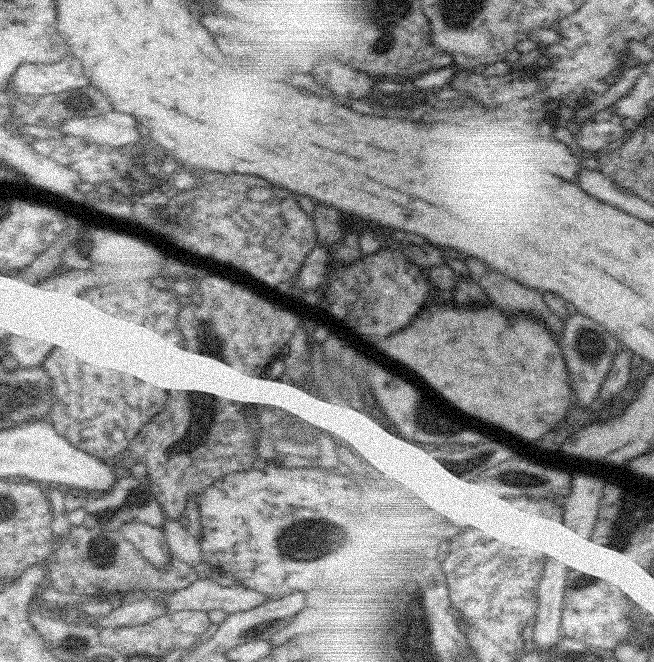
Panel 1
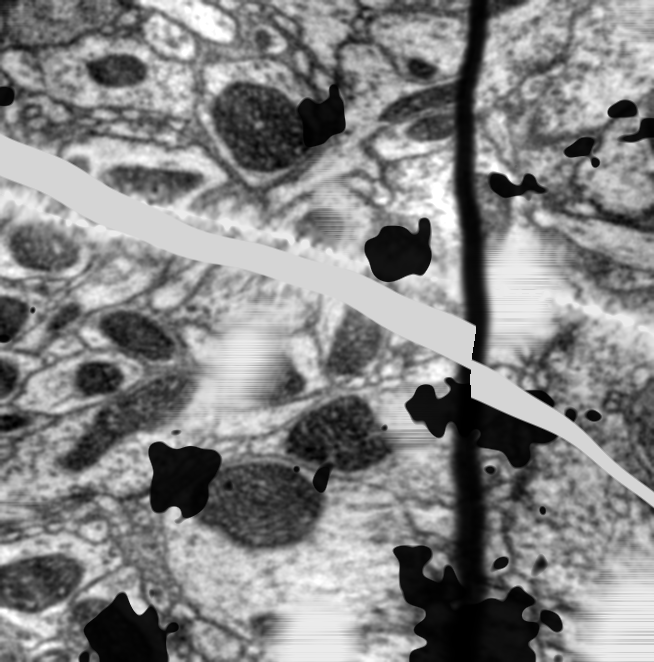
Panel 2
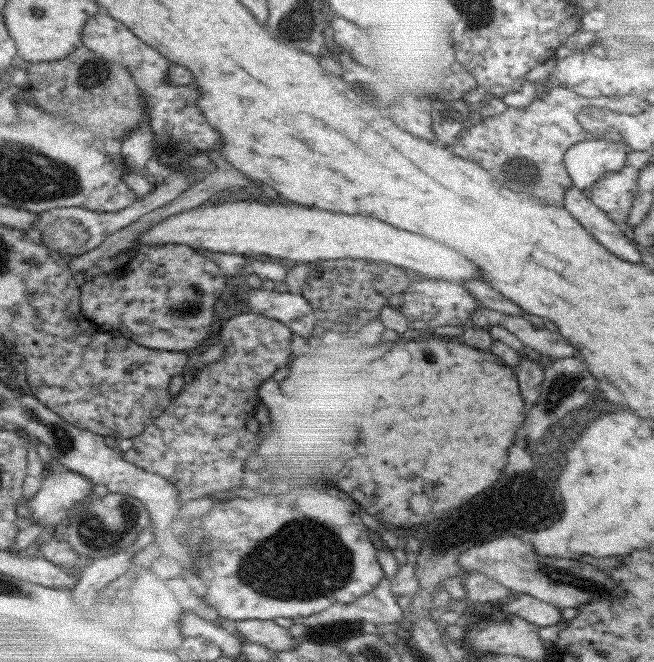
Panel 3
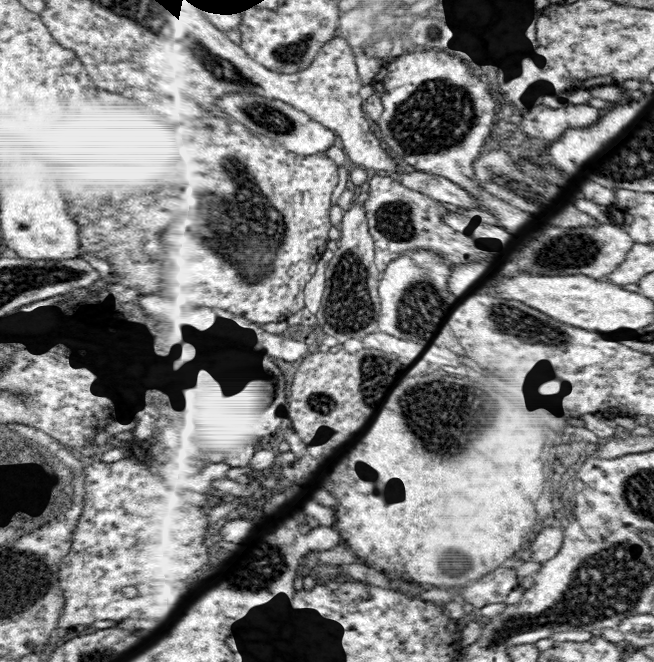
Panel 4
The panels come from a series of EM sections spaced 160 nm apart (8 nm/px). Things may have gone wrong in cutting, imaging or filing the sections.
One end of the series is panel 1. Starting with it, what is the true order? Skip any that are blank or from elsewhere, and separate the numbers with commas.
1, 3, 4, 2

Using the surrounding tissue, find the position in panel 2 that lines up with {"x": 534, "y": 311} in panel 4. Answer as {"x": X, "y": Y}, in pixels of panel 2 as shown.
{"x": 153, "y": 383}

